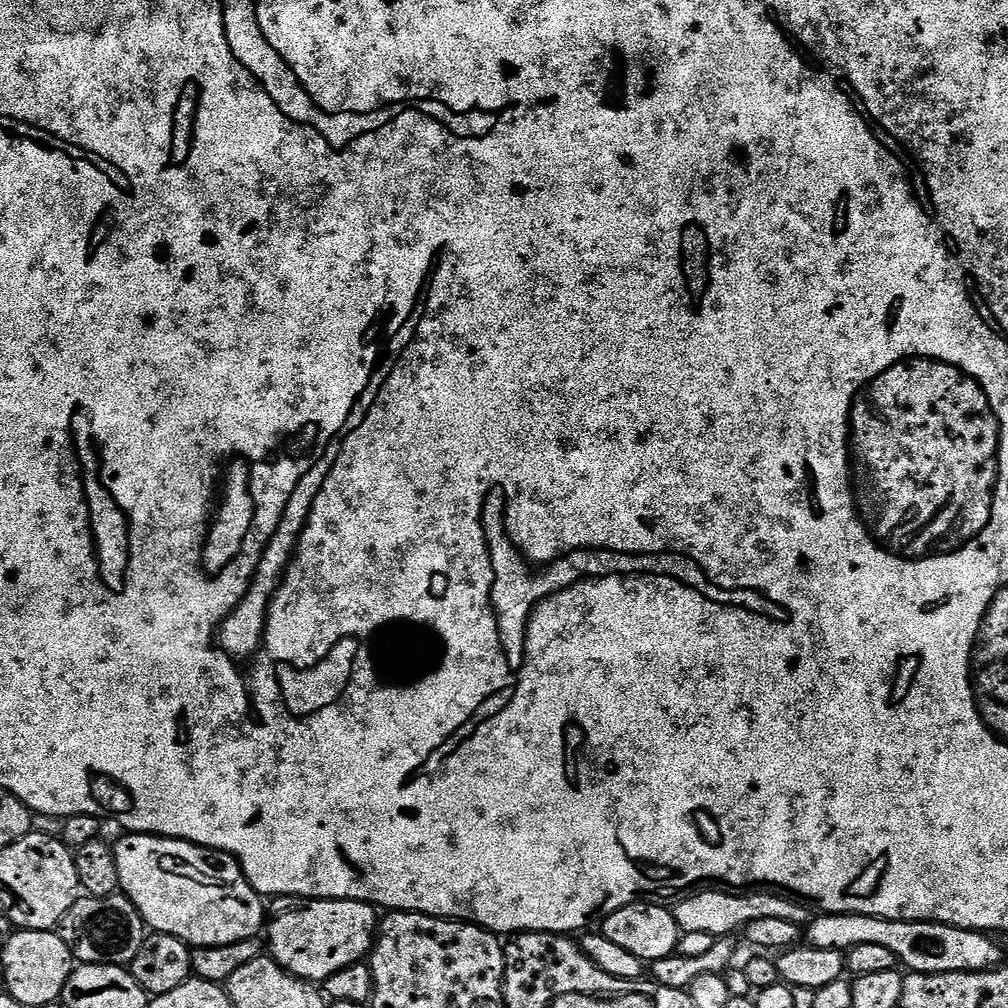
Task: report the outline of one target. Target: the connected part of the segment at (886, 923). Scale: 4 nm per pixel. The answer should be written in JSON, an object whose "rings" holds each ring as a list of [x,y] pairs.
{"rings":[[[853,912],[816,914],[806,925],[806,944],[809,948],[847,953],[854,946],[886,946],[903,967],[904,964],[908,967],[909,973],[987,972],[1001,963],[1000,948],[992,940],[995,939],[983,932],[935,924],[932,920],[887,920]]]}

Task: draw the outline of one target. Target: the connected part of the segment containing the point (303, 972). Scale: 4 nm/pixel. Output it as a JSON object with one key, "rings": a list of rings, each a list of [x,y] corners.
{"rings":[[[303,898],[293,899],[289,904],[292,905],[282,909],[273,920],[271,917],[266,928],[266,948],[272,959],[292,976],[323,982],[338,974],[338,970],[361,963],[371,953],[378,935],[378,912],[373,905],[363,904],[361,900]]]}

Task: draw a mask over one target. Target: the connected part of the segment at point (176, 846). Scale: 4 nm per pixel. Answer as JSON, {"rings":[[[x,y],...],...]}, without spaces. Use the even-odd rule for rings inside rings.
{"rings":[[[124,834],[120,841],[115,841],[114,851],[118,862],[120,892],[134,902],[145,925],[152,932],[177,936],[192,948],[226,946],[239,940],[254,940],[261,935],[266,924],[265,901],[260,893],[252,889],[235,856],[226,852],[213,854],[189,840],[170,840],[166,836],[147,834]]]}

